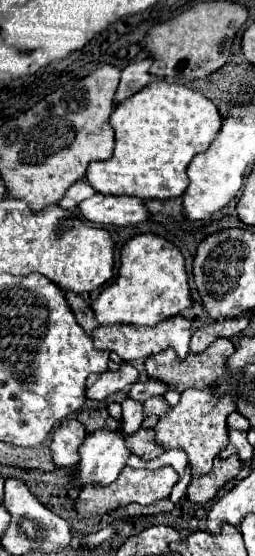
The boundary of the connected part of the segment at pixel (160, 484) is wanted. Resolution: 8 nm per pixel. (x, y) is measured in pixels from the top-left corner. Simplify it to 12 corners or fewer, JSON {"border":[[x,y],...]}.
{"border":[[128,467],[110,485],[84,485],[80,517],[168,497],[178,473]]}

